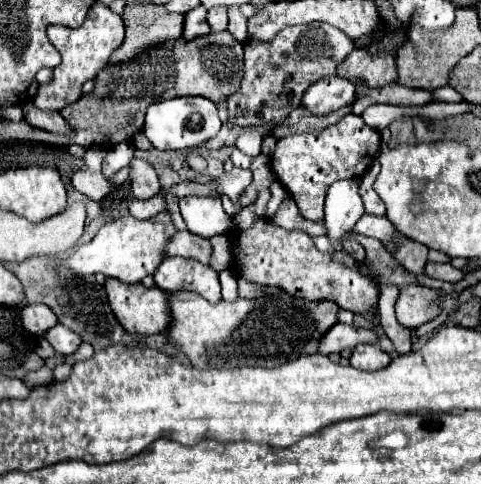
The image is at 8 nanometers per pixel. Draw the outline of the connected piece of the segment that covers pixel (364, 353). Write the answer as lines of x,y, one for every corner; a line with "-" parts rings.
358,345
352,351
350,357
350,365
362,371
378,371
388,367
392,361
392,357
388,353
384,353
378,345

